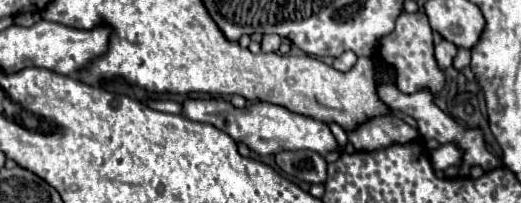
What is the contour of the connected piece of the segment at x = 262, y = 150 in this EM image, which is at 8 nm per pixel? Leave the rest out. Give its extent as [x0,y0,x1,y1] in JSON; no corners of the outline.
[184,99,354,155]

